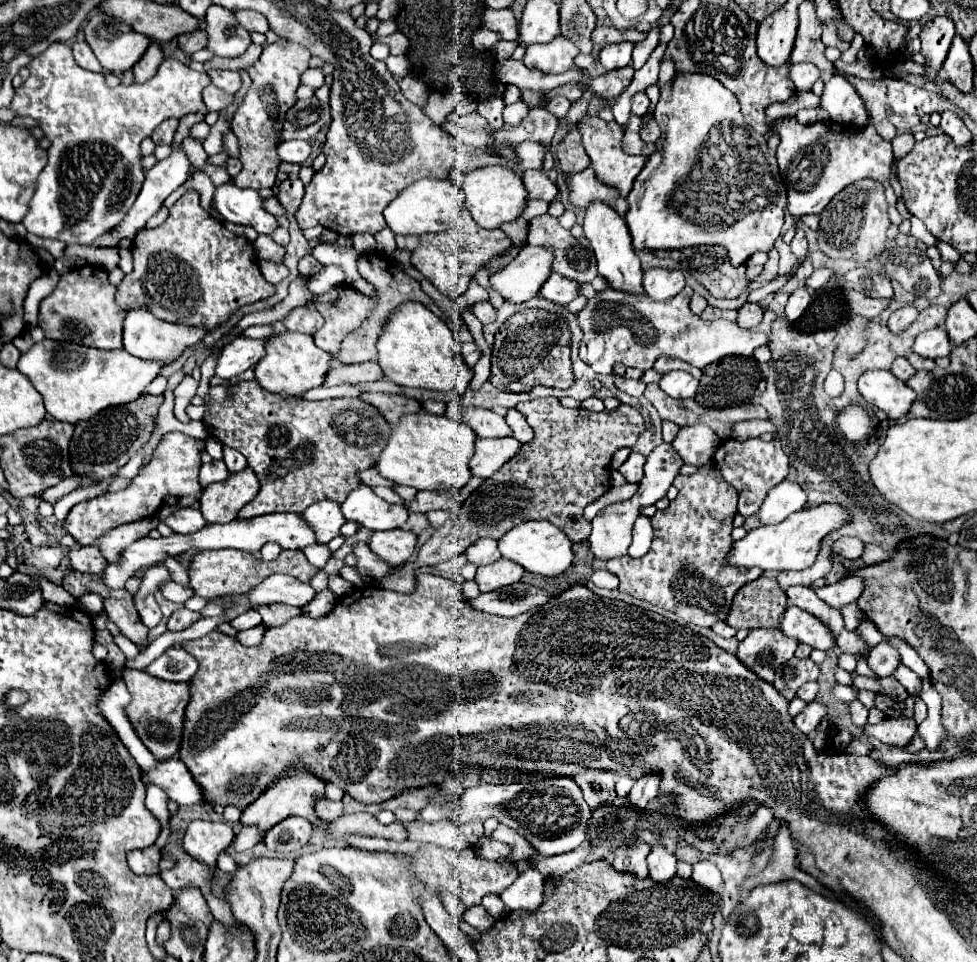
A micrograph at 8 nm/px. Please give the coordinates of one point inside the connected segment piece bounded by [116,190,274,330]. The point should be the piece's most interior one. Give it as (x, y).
(191, 270)

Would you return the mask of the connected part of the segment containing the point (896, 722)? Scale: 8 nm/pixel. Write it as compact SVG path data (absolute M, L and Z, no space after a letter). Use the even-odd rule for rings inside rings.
M906 716L884 718L878 724L866 724L862 728L862 734L870 736L870 738L876 738L884 744L906 746L916 734L916 722L912 718L906 718Z

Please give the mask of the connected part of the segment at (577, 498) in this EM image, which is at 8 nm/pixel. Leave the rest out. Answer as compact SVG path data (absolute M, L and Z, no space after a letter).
M548 396L520 402L516 410L520 410L532 426L534 440L522 444L522 448L516 452L514 458L510 458L510 462L506 462L500 470L486 478L480 488L474 490L474 494L470 494L470 498L462 506L458 506L458 510L450 512L448 522L442 528L436 528L430 540L420 548L418 566L430 566L436 562L450 560L452 556L464 552L472 542L484 536L498 540L504 532L526 520L548 520L560 530L564 530L572 542L584 542L590 536L590 522L582 518L582 512L590 502L598 500L610 488L612 454L622 446L634 444L638 436L646 430L638 408L632 408L628 404L620 404L616 410L604 410L596 414L586 408L564 408L558 398Z

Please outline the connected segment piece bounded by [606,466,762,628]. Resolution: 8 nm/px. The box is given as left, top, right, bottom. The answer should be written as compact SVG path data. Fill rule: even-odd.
M702 466L692 476L676 476L674 486L678 488L678 498L672 500L666 510L660 510L652 516L654 540L648 554L642 558L630 558L628 554L622 558L612 558L608 560L606 568L620 578L620 586L618 586L620 592L656 604L664 610L670 610L688 624L712 628L716 622L726 620L726 614L730 612L736 592L744 584L756 580L762 572L734 570L724 562L726 550L730 550L732 546L730 530L732 530L732 518L736 514L736 490L722 478L722 474L714 466Z

